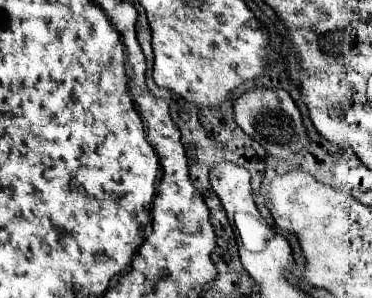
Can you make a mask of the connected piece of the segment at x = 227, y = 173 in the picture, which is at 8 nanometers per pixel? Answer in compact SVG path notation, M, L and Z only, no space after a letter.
M217 164L211 168L211 186L215 194L219 196L227 216L235 216L239 212L251 214L251 216L261 216L255 202L253 202L253 192L249 184L249 172L243 166L237 164Z

